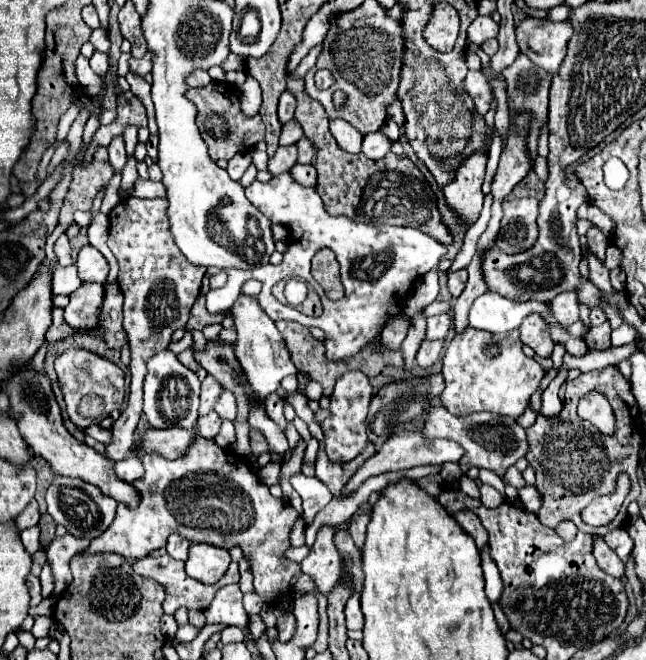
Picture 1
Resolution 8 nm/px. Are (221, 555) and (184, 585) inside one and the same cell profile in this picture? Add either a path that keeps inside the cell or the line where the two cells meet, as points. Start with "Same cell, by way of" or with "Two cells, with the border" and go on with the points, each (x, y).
Two cells, with the border (185, 561), (186, 574), (190, 578), (201, 580), (206, 584), (215, 584), (222, 578), (227, 572), (231, 561)

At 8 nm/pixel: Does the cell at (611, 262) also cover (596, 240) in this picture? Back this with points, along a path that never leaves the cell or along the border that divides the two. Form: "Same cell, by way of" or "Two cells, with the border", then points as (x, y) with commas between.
Two cells, with the border (603, 261), (603, 259), (605, 258), (606, 248), (608, 247), (610, 240)

